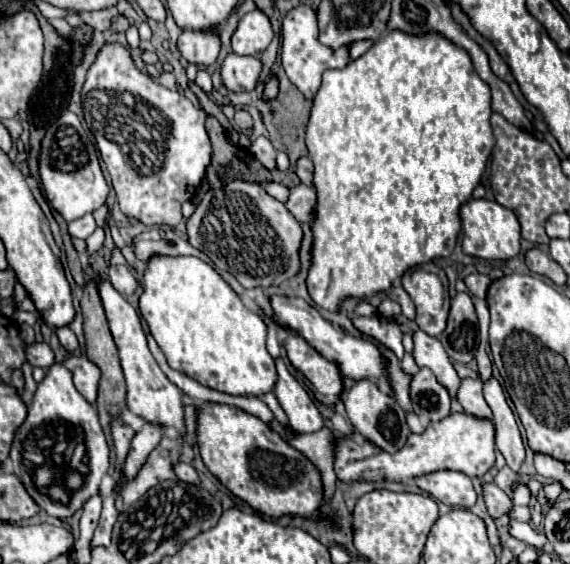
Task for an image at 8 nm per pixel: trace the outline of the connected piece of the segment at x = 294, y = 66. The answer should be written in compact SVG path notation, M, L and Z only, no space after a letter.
M301 4L297 8L293 8L285 20L283 20L283 52L281 52L281 60L283 60L283 68L287 72L287 78L297 84L297 88L303 92L303 96L307 100L313 100L313 96L319 90L321 84L321 74L329 68L345 68L349 64L349 46L343 46L339 50L333 50L329 46L323 46L317 40L317 16L315 12Z

